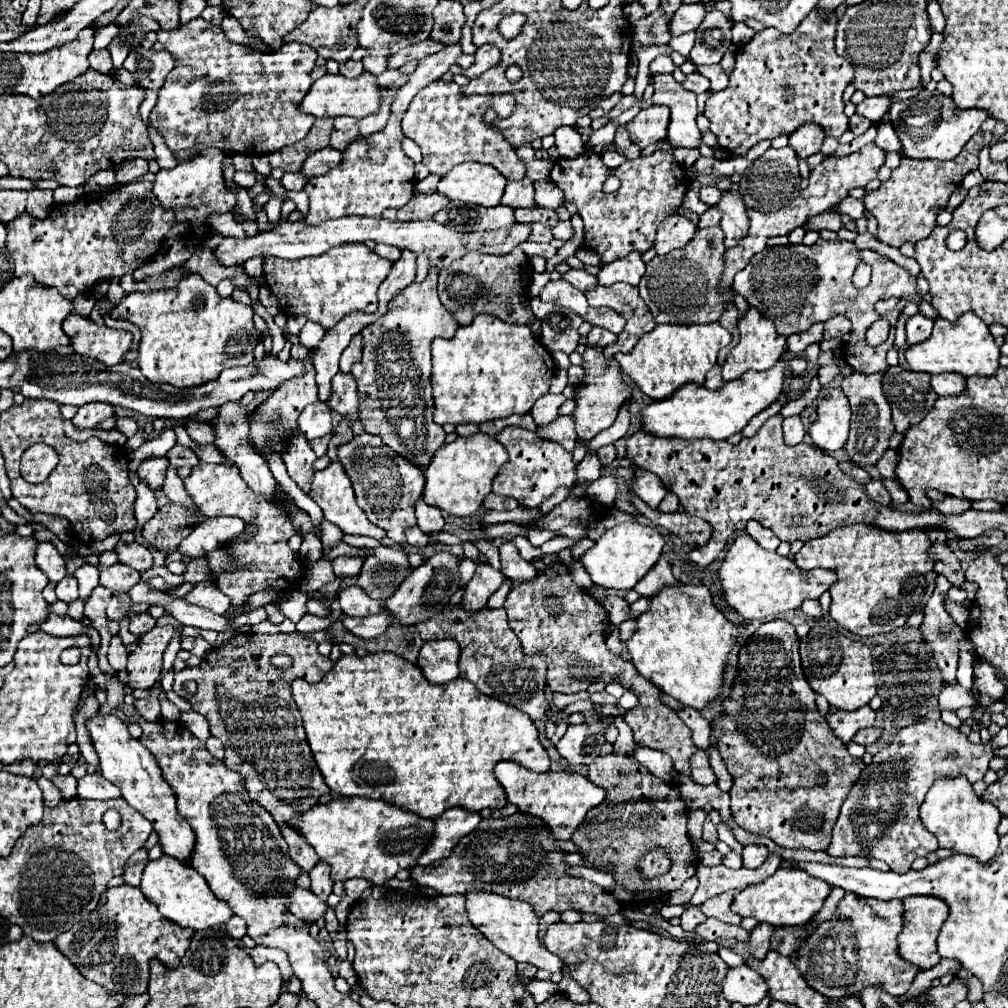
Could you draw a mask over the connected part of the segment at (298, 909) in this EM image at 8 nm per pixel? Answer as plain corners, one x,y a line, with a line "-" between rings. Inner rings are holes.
297,886
297,888
293,888
293,890
289,892
289,896
291,896
289,910
291,910
297,918
301,918
301,920
305,920
305,922
309,922
309,924
315,924
319,918
325,916
327,902
321,900
319,896
315,896
311,890
305,890
305,888
299,888
299,886

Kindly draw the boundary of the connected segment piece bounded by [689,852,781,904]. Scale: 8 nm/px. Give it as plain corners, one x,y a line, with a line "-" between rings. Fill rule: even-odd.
773,852
769,854
767,862
759,870
747,870
747,868
731,870
731,868
725,868
723,864
709,868
709,866
699,864
695,872
695,876
699,878
699,888
693,894
689,904
703,904
705,900
717,894
723,894
729,890
741,892
747,886
755,886
757,882
763,882
765,878
769,878
779,868
779,862
781,862
781,856

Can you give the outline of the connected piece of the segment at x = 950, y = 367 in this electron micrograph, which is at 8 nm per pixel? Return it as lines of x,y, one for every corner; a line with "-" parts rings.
965,312
959,316
955,324
935,318
933,334
929,340
909,346
907,352
907,362
913,372
929,372
929,374
943,374
943,372
957,372
961,376
993,376
995,370
999,368
999,346
993,342
993,336
989,332
989,326
973,314

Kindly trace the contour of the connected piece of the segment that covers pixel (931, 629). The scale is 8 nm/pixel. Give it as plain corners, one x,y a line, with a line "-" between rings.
939,576
937,588
923,610
925,618
921,624
921,632
923,632
923,642
931,648
931,660
937,664
943,682
955,686
959,644
965,638
965,632
961,626
955,624
955,620
945,608
945,596
949,588
951,584
943,576

